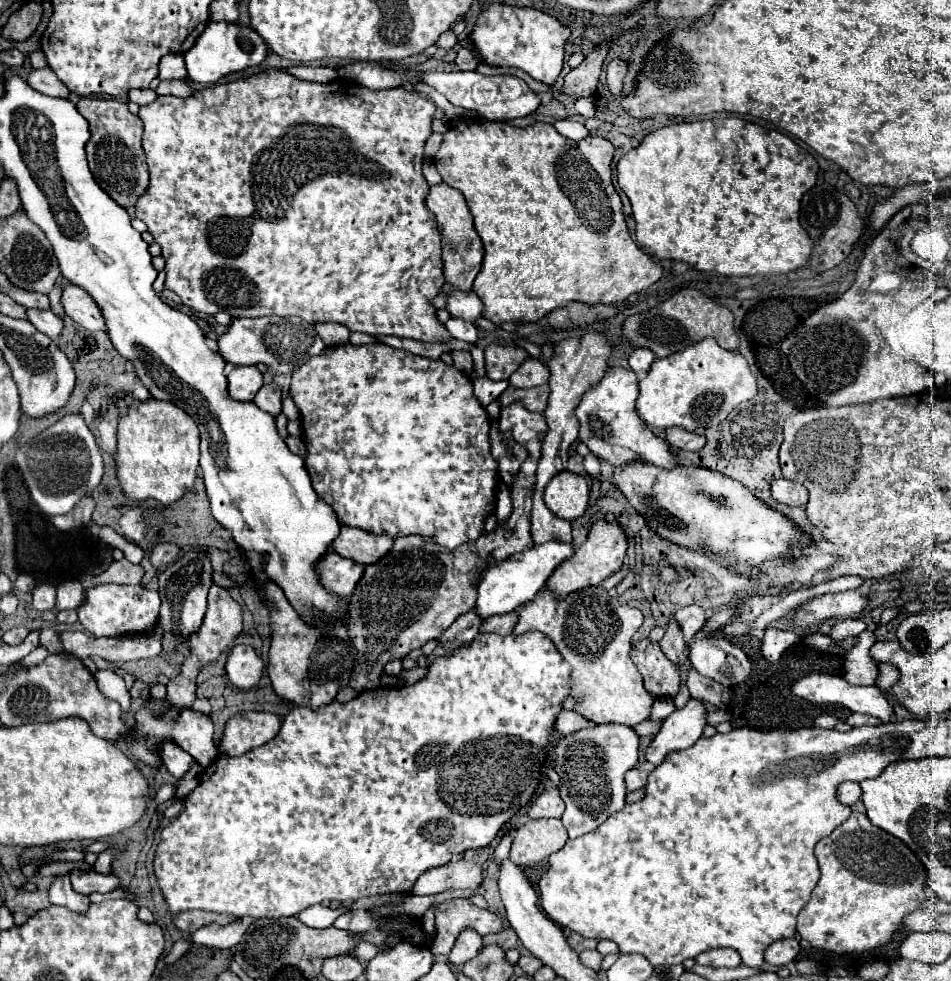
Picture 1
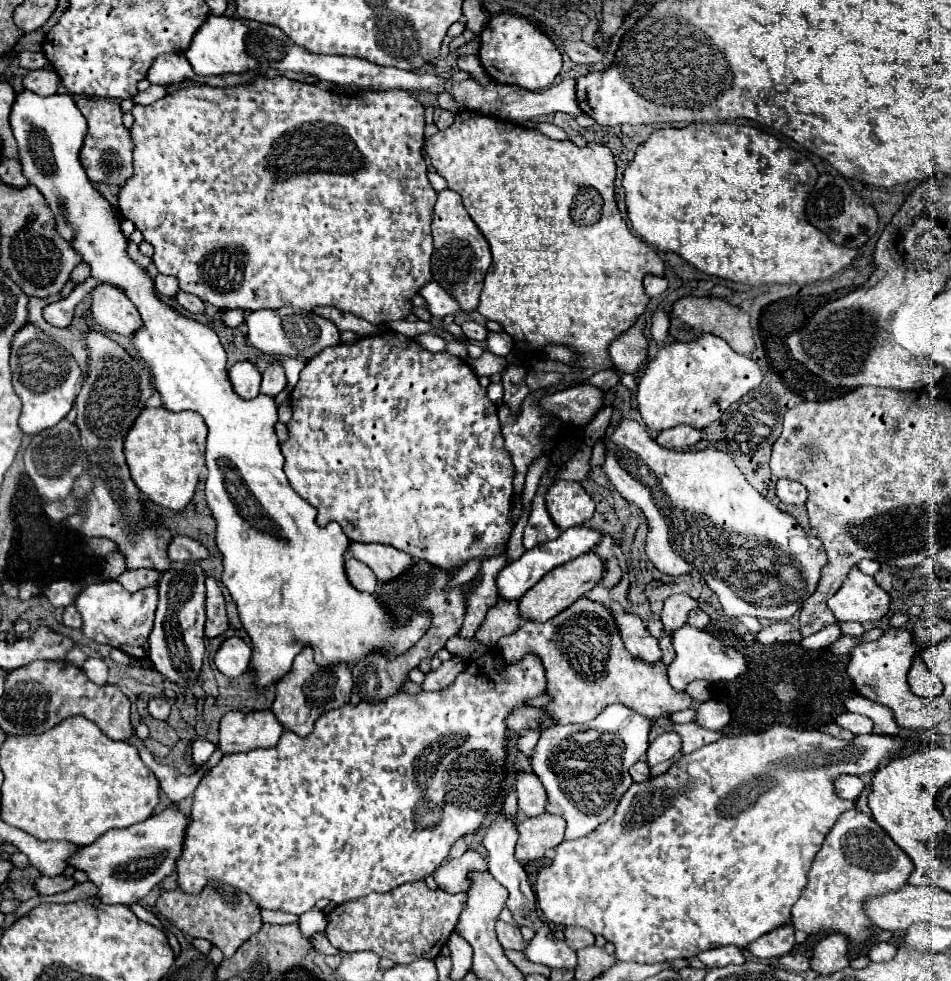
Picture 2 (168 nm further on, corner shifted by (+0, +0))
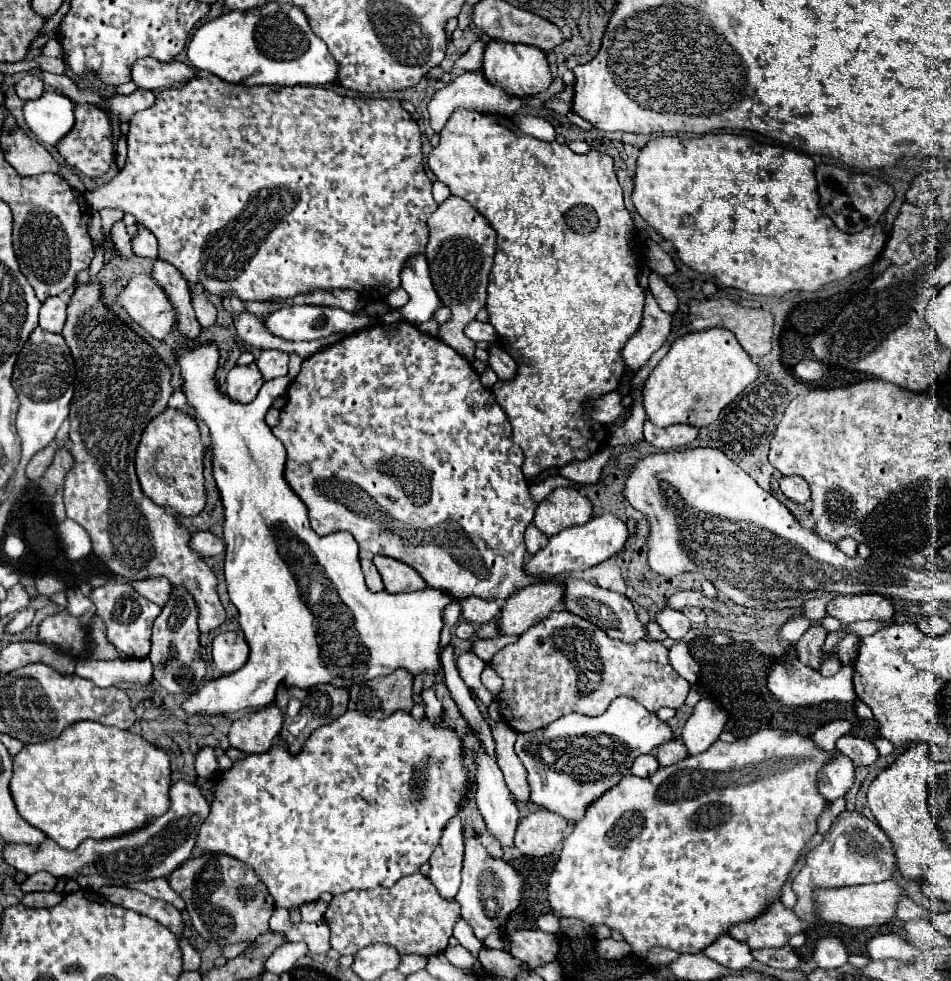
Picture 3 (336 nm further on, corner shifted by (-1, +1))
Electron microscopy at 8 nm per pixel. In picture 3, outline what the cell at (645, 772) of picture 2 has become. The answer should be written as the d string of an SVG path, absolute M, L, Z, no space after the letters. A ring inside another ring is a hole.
M641 755L633 763L631 773L637 777L647 777L647 775L653 775L657 771L657 767L659 767L659 761L655 759L655 755Z

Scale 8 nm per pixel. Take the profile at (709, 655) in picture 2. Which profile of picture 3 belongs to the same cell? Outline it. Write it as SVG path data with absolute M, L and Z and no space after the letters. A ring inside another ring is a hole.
M663 607L657 615L655 615L655 621L661 625L661 629L673 639L673 641L679 641L685 637L685 633L689 631L689 619L681 613L681 611L675 611L675 609L669 609L669 607Z

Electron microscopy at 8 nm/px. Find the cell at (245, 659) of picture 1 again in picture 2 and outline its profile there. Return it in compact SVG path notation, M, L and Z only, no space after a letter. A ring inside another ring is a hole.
M232 636L216 652L214 664L226 678L240 678L248 672L250 656L252 656L252 648L242 638Z

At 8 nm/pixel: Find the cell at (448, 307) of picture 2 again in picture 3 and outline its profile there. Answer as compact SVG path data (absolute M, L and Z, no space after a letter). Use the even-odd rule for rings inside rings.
M423 253L411 257L405 263L405 269L401 269L401 287L411 297L409 303L401 307L401 315L411 325L419 325L423 321L433 319L433 313L437 307L441 307L441 301L431 285L429 267Z

